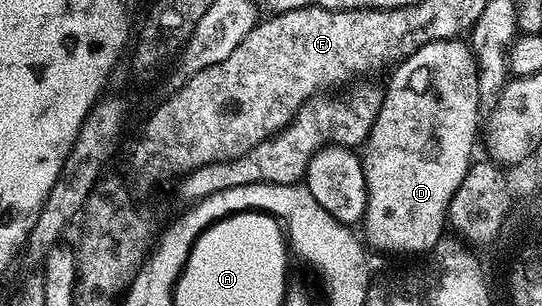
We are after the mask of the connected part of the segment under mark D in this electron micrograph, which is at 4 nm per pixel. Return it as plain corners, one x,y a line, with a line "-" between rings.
455,38
420,46
391,72
390,89
382,92
380,112
366,136
360,158
366,182
362,236
372,250
422,254
443,239
450,203
469,172
474,139
480,136
478,63
471,45

